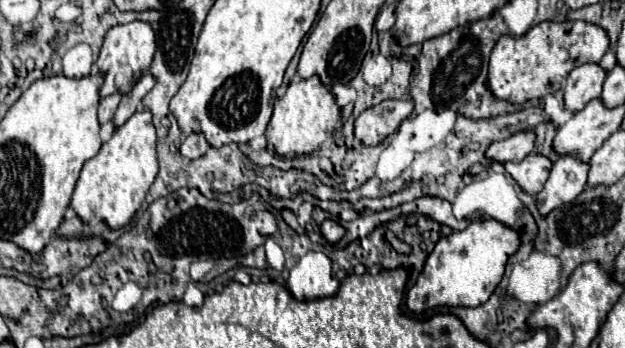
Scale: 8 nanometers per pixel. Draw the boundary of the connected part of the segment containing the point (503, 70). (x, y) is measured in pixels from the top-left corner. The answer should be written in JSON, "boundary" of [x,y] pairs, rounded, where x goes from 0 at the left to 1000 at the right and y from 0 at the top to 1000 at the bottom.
{"boundary":[[[870,60],[854,72],[842,101],[835,106],[819,106],[819,101],[803,101],[787,141],[784,158],[784,187],[781,187],[781,221],[778,221],[778,250],[784,256],[787,279],[835,302],[838,290],[848,284],[870,284],[877,267],[890,267],[899,239],[906,233],[909,210],[918,193],[928,193],[934,181],[957,181],[963,158],[973,147],[973,101],[966,83],[938,66],[938,60]]]}

